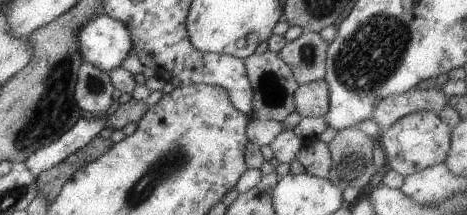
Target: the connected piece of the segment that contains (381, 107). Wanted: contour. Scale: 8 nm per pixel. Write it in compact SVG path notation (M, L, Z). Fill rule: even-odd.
M439 88L430 90L409 89L403 94L394 94L382 98L374 108L371 115L378 131L386 131L396 120L415 111L431 111L436 115L447 104L448 96Z

